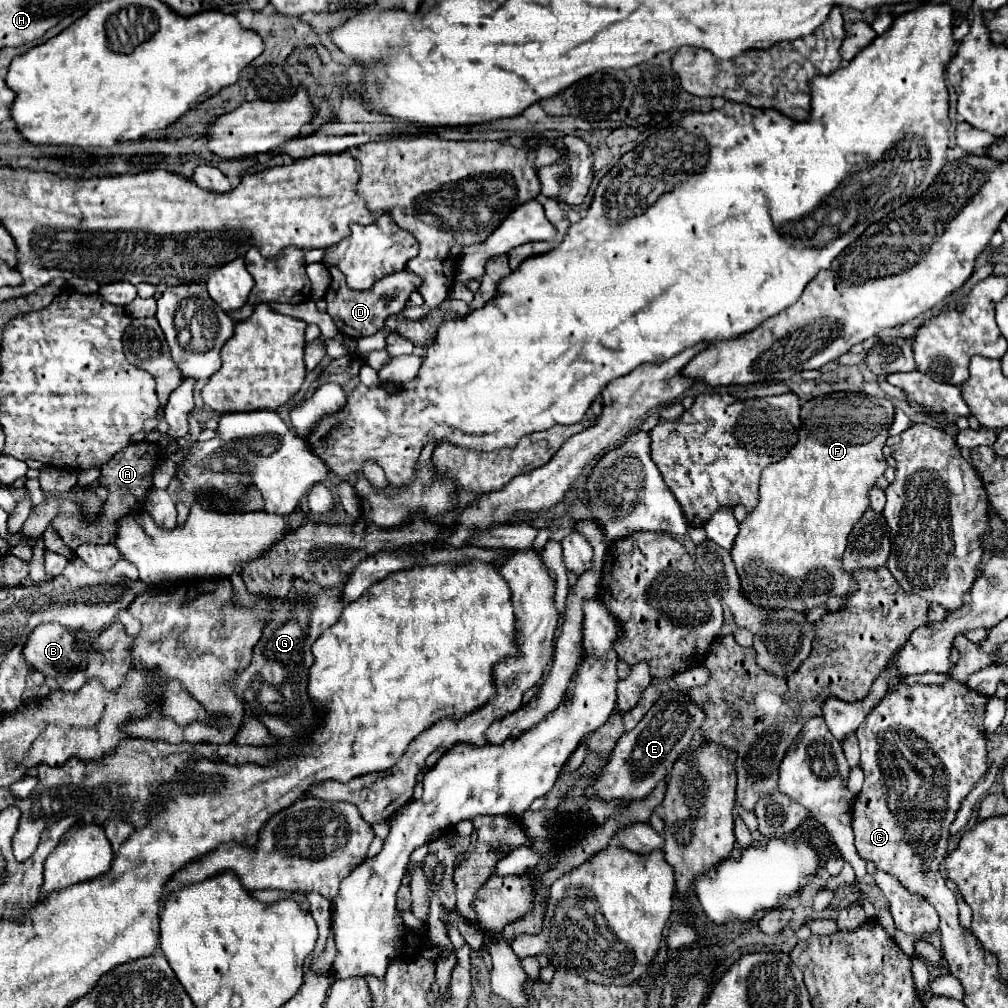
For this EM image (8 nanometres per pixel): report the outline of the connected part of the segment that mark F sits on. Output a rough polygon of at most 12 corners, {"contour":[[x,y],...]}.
{"contour":[[804,402],[732,560],[754,604],[850,590],[894,404]]}

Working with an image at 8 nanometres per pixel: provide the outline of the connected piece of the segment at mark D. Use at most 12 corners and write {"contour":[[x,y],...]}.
{"contour":[[330,268],[328,314],[350,338],[370,336],[408,304],[422,278],[410,270],[366,292]]}

